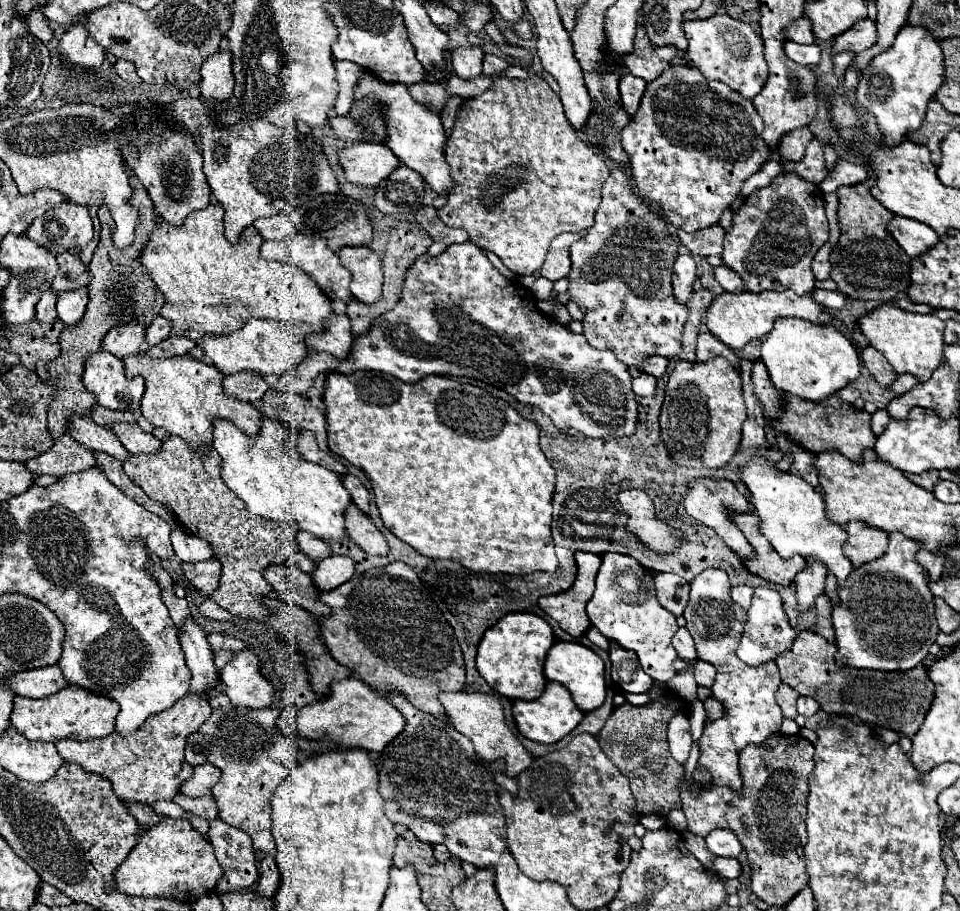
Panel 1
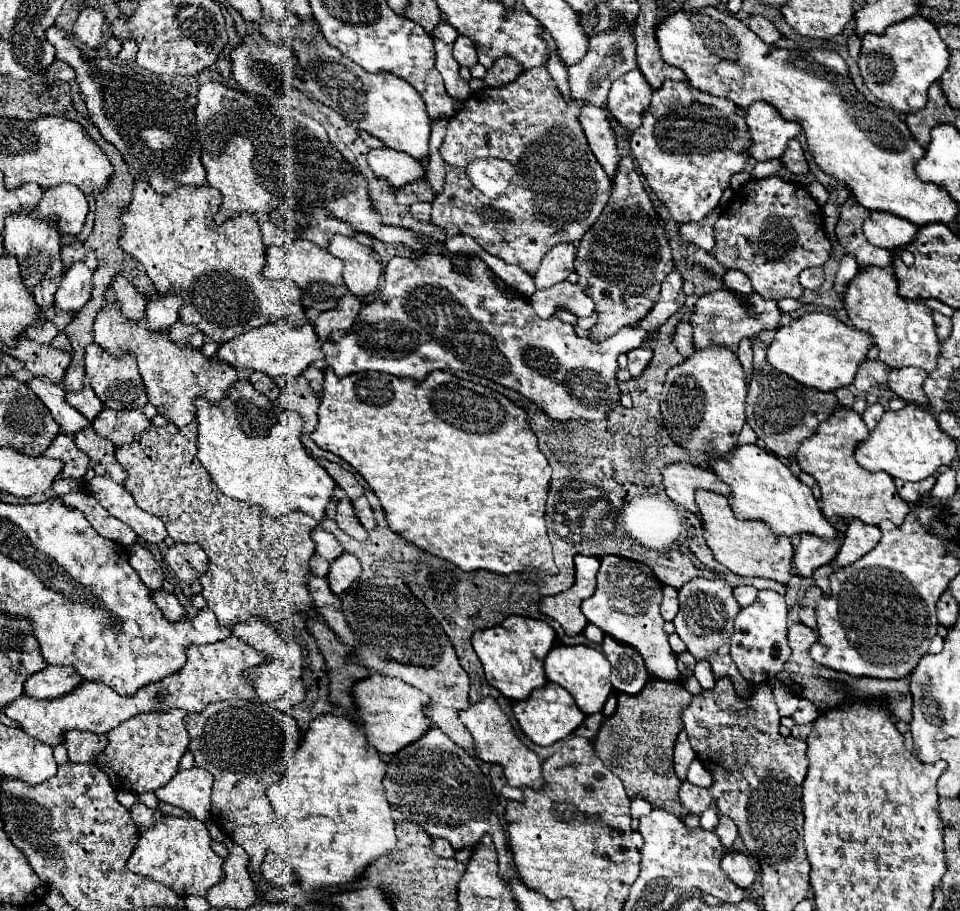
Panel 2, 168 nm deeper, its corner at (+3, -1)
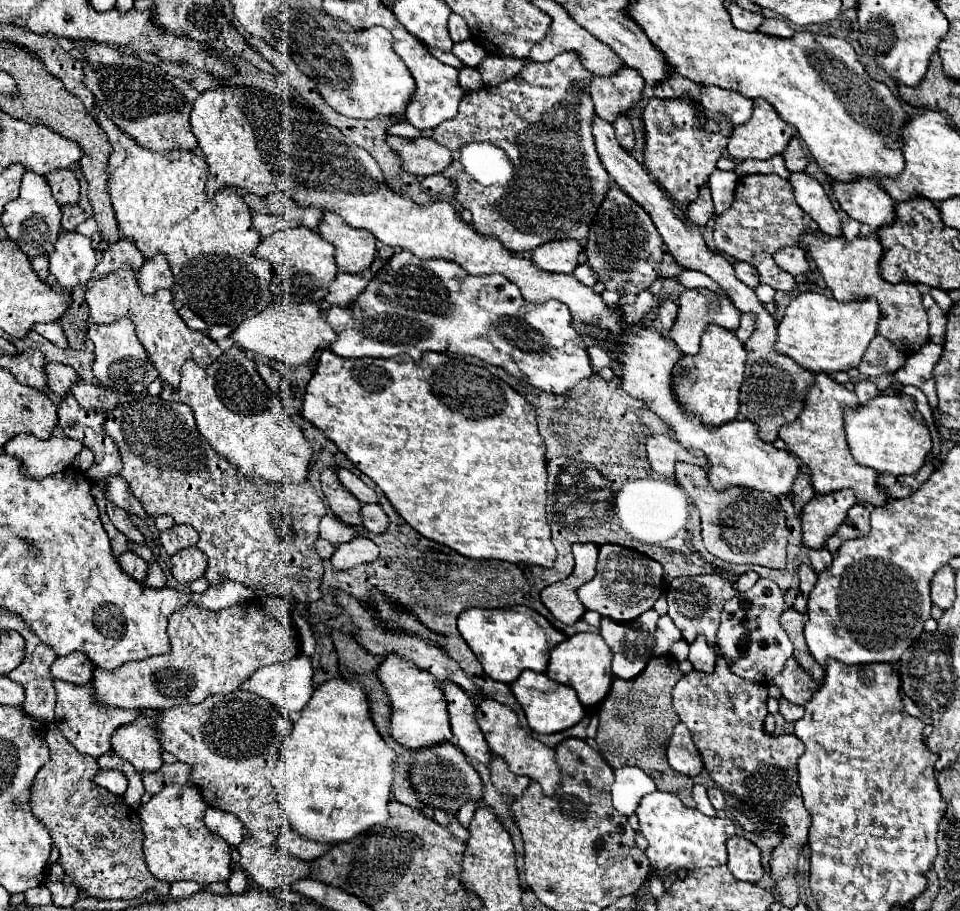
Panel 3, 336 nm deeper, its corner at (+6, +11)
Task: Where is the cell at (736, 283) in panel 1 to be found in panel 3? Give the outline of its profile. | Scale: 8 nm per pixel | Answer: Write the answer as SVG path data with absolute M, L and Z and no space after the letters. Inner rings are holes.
M735 262L733 268L735 268L737 278L739 278L743 284L747 284L747 286L751 286L751 288L755 288L755 286L759 284L759 278L757 278L757 270L755 270L755 266L745 264L745 262Z

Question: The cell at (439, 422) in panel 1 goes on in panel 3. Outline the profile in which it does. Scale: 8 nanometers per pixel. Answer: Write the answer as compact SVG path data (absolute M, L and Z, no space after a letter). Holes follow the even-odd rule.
M321 350L319 364L313 374L313 378L307 384L307 394L303 398L303 418L309 420L313 426L317 426L331 442L337 444L337 448L365 474L369 476L387 496L387 500L395 506L397 514L405 518L409 526L413 526L421 536L443 542L445 546L453 548L455 552L461 552L463 556L471 560L507 560L507 562L525 562L525 564L539 564L545 568L551 568L555 564L555 546L551 542L551 530L547 524L547 469L546 447L535 420L533 406L515 392L509 384L503 380L491 376L485 368L467 364L459 358L451 358L449 354L439 352L425 352L421 362L413 362L409 356L399 356L391 360L383 358L337 358L331 350Z

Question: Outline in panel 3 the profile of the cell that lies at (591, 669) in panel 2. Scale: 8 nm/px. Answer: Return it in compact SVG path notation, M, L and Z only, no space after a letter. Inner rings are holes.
M573 634L567 640L559 642L557 648L551 652L545 674L555 682L571 686L583 706L595 706L607 696L613 682L611 650L601 638L601 634Z

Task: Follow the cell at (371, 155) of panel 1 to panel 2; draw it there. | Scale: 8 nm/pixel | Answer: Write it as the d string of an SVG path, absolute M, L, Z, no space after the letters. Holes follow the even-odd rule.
M390 148L370 150L368 164L376 176L388 180L396 188L406 186L408 182L422 180L426 176L422 162L416 162L412 156Z

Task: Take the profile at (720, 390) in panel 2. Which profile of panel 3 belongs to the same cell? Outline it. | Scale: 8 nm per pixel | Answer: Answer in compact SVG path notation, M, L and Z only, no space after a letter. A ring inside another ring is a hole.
M711 324L701 338L699 354L685 354L673 366L671 388L677 396L677 402L681 402L679 408L687 416L695 414L707 428L733 422L739 414L739 390L743 384L745 356L745 348L733 332Z

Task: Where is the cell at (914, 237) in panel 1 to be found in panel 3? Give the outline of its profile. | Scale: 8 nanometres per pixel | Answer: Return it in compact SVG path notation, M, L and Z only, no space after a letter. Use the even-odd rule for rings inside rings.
M877 180L861 182L831 182L841 208L857 222L879 230L895 220L895 200L879 186Z

